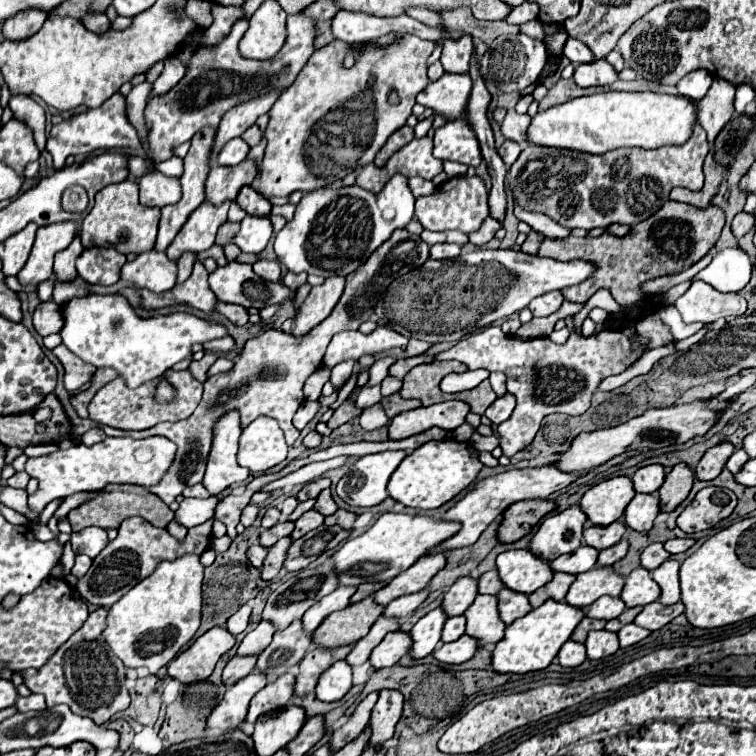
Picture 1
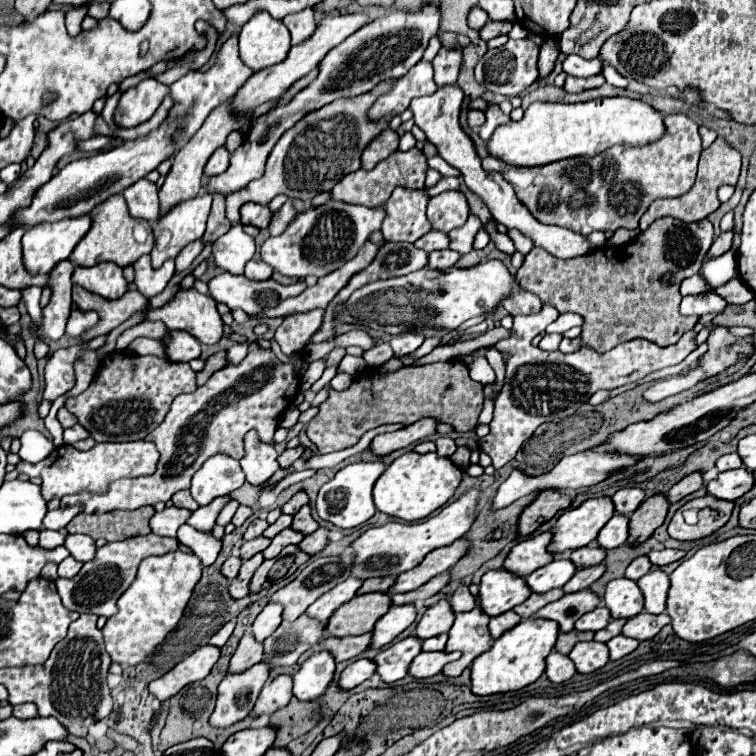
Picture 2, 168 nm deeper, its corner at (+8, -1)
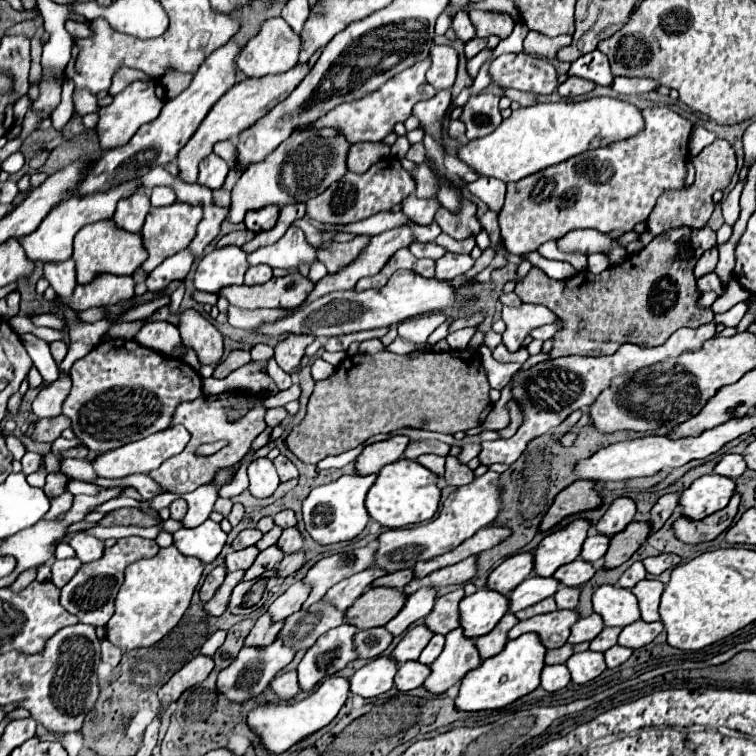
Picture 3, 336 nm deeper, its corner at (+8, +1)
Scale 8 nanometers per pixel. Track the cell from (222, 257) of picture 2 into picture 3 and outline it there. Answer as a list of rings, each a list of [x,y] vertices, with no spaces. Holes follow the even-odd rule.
[[[224,245],[202,257],[194,285],[198,291],[218,293],[224,285],[242,285],[248,269],[246,253],[238,245]]]

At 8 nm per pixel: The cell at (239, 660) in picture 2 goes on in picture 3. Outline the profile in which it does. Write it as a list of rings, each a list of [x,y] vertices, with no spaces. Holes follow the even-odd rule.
[[[264,613],[264,615],[256,621],[256,625],[252,627],[252,631],[248,633],[244,645],[246,645],[246,647],[264,647],[264,645],[270,645],[270,643],[276,639],[280,627],[282,627],[282,623],[272,623],[272,621],[270,621],[270,615]]]

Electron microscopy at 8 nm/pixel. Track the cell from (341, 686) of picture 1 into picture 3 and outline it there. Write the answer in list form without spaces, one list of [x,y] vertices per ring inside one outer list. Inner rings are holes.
[[[344,623],[336,629],[324,633],[302,657],[298,665],[298,683],[302,691],[312,691],[324,677],[334,675],[344,669],[352,659],[356,659],[352,635],[356,627]]]

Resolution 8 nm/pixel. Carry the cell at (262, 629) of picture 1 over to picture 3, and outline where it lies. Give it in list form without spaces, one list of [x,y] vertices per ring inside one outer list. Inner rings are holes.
[[[300,581],[294,583],[294,585],[290,585],[290,587],[268,607],[268,611],[272,613],[272,621],[284,621],[288,615],[300,611],[304,599],[308,597],[308,589],[310,589],[310,587],[306,587],[306,585],[300,583]]]

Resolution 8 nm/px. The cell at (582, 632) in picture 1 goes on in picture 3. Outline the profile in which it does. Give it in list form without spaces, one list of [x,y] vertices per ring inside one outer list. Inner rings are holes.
[[[564,643],[560,649],[550,649],[546,651],[546,663],[548,665],[556,665],[556,663],[566,663],[568,657],[572,653],[578,653],[578,651],[584,651],[588,649],[590,643],[580,643],[580,645],[572,645],[572,643]]]

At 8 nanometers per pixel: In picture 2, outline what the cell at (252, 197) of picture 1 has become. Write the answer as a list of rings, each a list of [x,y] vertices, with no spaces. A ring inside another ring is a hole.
[[[246,203],[242,209],[242,225],[254,225],[258,229],[266,229],[272,219],[272,211],[266,205],[258,203]]]

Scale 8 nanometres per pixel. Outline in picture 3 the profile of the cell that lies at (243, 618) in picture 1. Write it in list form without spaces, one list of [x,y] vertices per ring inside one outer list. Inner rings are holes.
[[[216,631],[216,633],[202,645],[202,653],[208,655],[208,657],[212,657],[212,655],[216,653],[216,649],[224,643],[224,639],[226,639],[226,631]]]

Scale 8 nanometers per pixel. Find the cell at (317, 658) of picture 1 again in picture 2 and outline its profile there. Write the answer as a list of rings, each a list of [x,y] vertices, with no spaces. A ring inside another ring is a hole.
[[[364,633],[360,637],[350,637],[350,635],[348,637],[328,637],[328,639],[322,639],[318,647],[332,651],[336,661],[348,661],[368,651],[370,643],[372,643],[372,633]]]

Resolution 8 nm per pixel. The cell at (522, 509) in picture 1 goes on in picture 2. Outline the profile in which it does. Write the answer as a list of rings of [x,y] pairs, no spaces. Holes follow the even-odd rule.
[[[558,489],[540,491],[538,499],[520,515],[520,535],[532,535],[542,523],[550,521],[558,511],[568,509],[572,499]]]

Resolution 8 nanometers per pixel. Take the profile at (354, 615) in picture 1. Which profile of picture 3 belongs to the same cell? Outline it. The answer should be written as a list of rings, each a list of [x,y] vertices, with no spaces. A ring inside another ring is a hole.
[[[372,587],[362,593],[344,615],[356,629],[372,629],[386,625],[400,611],[404,601],[406,595],[400,589]]]

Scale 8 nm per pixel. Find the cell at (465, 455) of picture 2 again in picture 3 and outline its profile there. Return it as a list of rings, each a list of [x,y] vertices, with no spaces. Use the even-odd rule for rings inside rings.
[[[448,455],[446,457],[446,473],[444,473],[444,479],[448,485],[454,485],[454,487],[460,487],[464,483],[470,483],[474,479],[474,473],[472,469],[462,463],[458,457],[452,457]]]

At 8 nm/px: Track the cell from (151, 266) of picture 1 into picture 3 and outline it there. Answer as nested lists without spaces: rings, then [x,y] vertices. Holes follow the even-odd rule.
[[[188,249],[164,259],[152,273],[148,273],[146,287],[148,291],[160,291],[174,279],[184,279],[192,267],[192,253]]]

